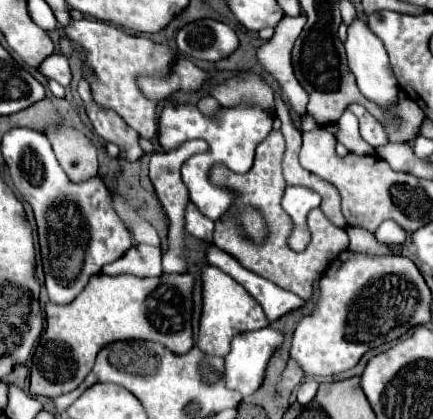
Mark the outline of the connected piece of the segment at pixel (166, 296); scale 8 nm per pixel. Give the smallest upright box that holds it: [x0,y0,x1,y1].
[30,273,196,399]

